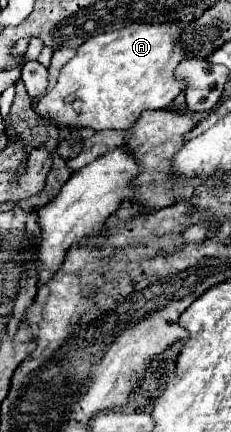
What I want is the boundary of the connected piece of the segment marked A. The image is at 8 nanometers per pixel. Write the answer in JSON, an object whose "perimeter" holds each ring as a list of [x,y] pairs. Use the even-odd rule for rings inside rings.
{"perimeter":[[[173,21],[173,23],[163,23],[163,25],[135,25],[135,23],[131,23],[131,25],[125,25],[123,29],[101,33],[101,35],[95,35],[95,37],[87,39],[77,49],[75,57],[61,69],[57,85],[43,97],[43,101],[37,101],[35,113],[41,115],[41,117],[47,117],[47,119],[55,119],[57,123],[61,123],[65,127],[93,127],[95,131],[101,131],[101,129],[129,129],[139,119],[139,115],[143,111],[147,111],[147,109],[167,109],[167,105],[185,89],[185,81],[181,81],[181,79],[175,77],[175,69],[185,59],[185,53],[187,53],[187,49],[183,49],[183,43],[181,43],[181,35],[183,35],[185,27],[187,27],[187,23],[183,23],[183,21]],[[73,103],[79,105],[79,113],[73,109]]]}

